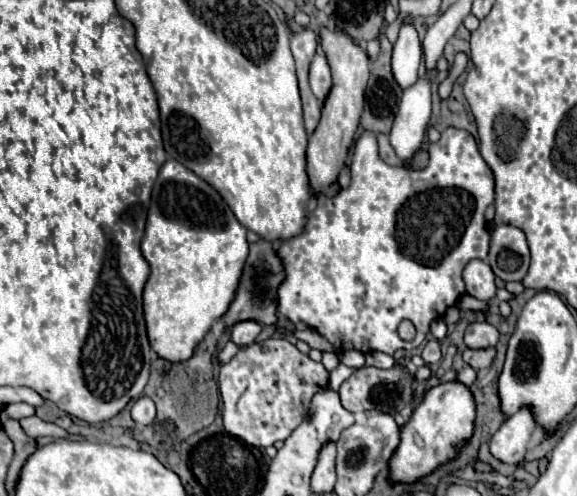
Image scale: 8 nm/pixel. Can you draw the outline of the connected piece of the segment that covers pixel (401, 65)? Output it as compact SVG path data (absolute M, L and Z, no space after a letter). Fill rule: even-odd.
M405 19L401 23L399 39L393 45L393 61L391 61L395 81L403 89L411 87L419 79L417 77L419 61L421 61L421 41L419 41L415 25L409 19Z

